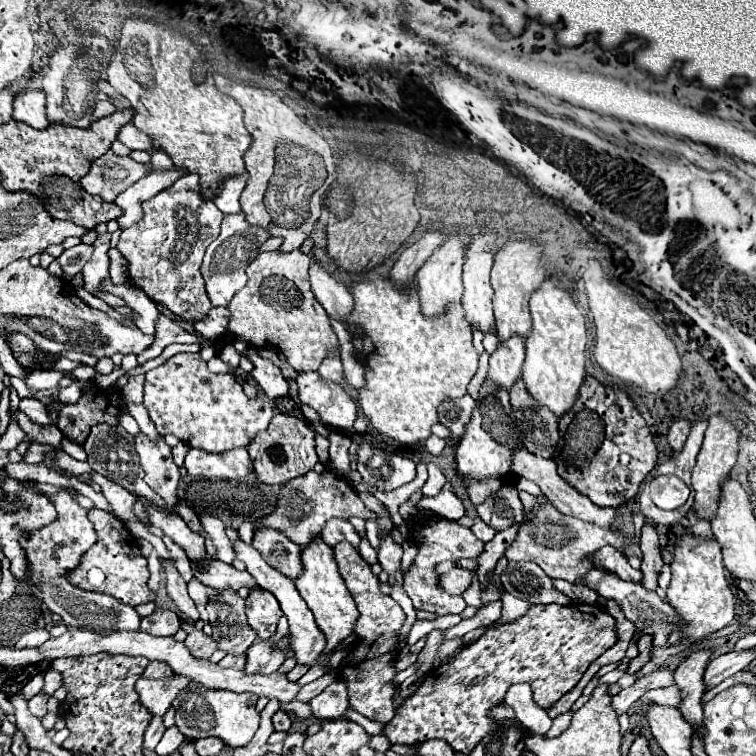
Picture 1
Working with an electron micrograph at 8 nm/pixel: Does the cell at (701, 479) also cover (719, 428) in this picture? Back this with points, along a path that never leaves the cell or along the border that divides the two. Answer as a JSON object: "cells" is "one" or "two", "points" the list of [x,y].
{"cells":"one","points":[[709,460]]}

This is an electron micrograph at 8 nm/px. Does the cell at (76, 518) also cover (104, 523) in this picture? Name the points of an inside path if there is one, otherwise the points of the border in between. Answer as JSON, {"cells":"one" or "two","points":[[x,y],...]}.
{"cells":"two","points":[[89,511],[88,516],[97,532],[97,540],[82,556],[82,563],[79,563],[79,566],[69,573]]}

